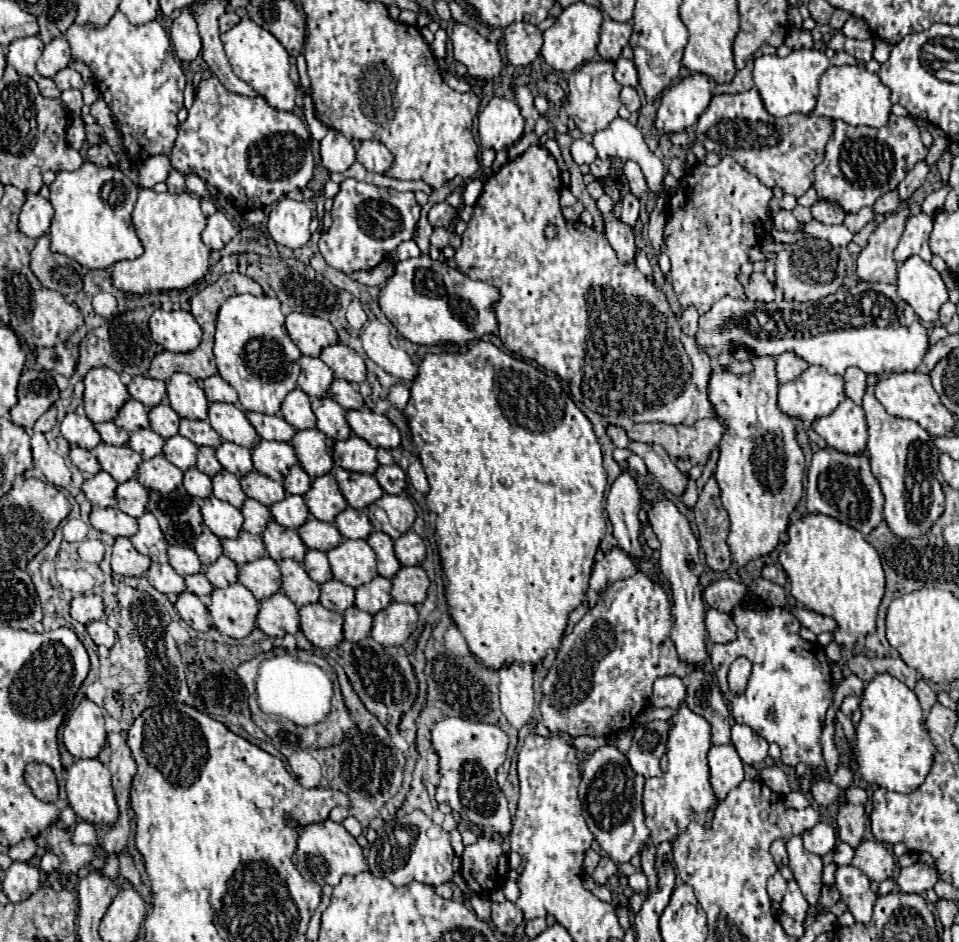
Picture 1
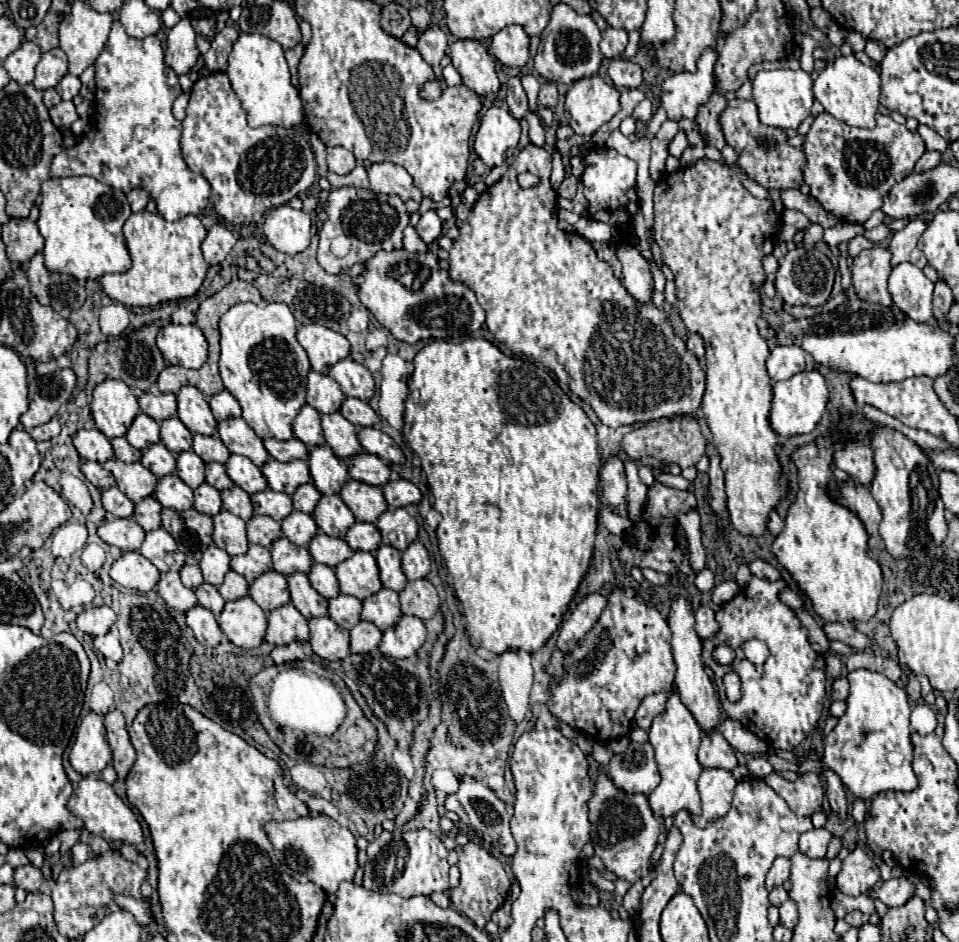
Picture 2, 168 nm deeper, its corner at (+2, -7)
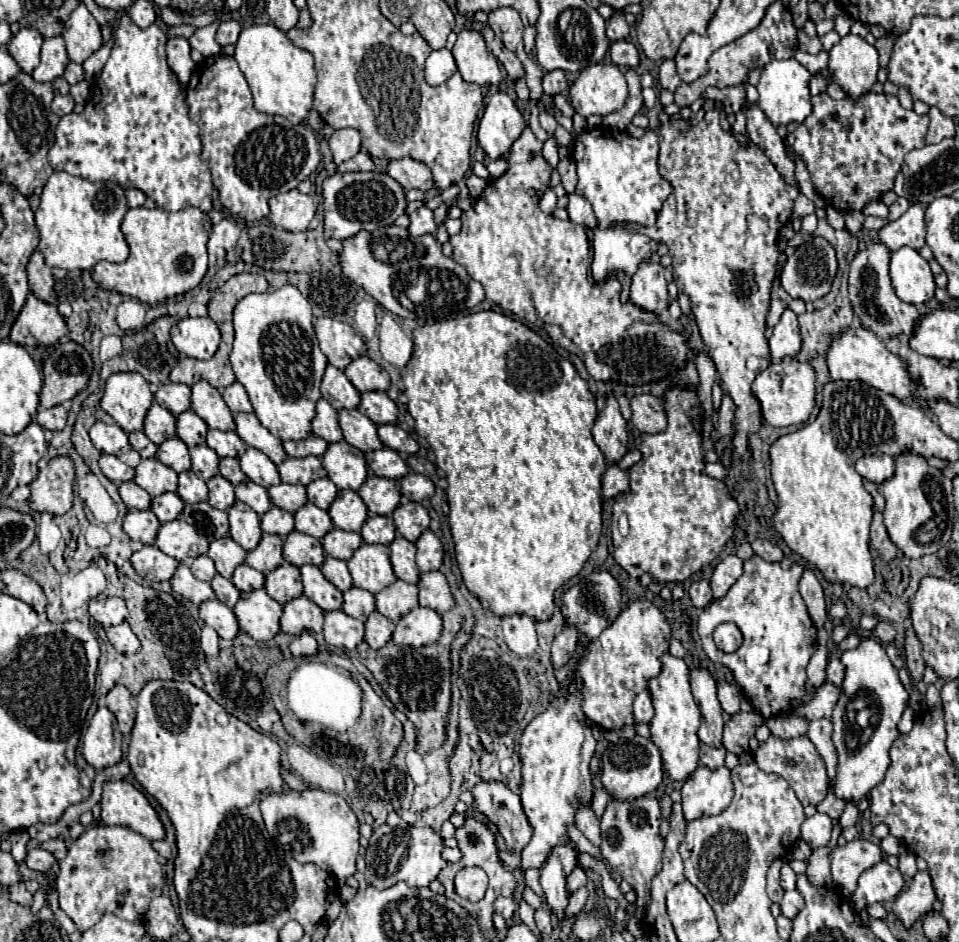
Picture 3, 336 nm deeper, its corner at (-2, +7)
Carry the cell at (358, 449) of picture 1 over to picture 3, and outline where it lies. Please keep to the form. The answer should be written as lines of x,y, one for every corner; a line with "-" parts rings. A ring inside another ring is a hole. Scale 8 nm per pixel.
387,447
365,453
365,461
367,461
367,467
375,475
387,477
387,479
401,479
409,471
405,459
401,459
397,451
387,449

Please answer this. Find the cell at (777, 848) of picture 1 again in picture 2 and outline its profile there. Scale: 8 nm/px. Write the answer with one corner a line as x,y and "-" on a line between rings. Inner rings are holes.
777,857
775,863
773,863
773,867
767,873
767,881
765,881
767,889
771,891
773,887
783,885
789,879
789,869
791,869
791,861
787,857

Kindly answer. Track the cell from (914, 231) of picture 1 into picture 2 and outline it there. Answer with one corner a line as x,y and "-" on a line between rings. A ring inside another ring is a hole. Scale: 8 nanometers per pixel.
911,219
905,229
901,229
899,233
893,235
891,243
889,243
889,251
891,251
891,265
899,265
899,263
913,263
919,269
923,269
927,265
925,255
917,249
917,241
921,237
921,233
925,231
925,221
921,219

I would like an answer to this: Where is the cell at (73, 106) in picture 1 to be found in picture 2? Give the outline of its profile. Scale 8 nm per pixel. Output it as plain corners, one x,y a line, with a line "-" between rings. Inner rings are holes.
61,101
59,105
51,107
51,109
49,109
49,113
51,113
51,121
53,121
53,125
55,125
57,129
61,129
61,131
69,129
69,127
71,127
71,123
79,119
79,115
77,115
77,111
75,111
73,101

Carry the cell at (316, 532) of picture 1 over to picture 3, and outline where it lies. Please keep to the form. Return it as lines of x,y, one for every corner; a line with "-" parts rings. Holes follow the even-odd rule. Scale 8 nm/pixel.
333,527
325,537
323,537
323,551
329,555
329,557
335,557
335,559
343,559
347,561
355,549
359,549
361,545
361,535
359,533
353,533
353,531
343,531
343,529
337,529

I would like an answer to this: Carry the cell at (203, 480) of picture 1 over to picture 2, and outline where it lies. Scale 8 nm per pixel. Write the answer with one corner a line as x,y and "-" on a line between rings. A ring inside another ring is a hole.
203,483
193,493
195,493
195,509
199,513
205,513
205,515
213,517
221,511
223,503
221,503
221,495
215,487
209,487
207,483

